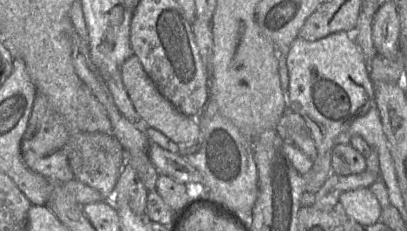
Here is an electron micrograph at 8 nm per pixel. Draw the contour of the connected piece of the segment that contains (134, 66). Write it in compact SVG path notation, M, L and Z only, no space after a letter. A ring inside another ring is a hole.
M131 55L120 68L122 81L126 92L137 113L146 121L148 127L154 128L173 142L197 143L200 136L200 127L197 117L188 117L176 109L158 90L154 82L145 72L140 60Z

